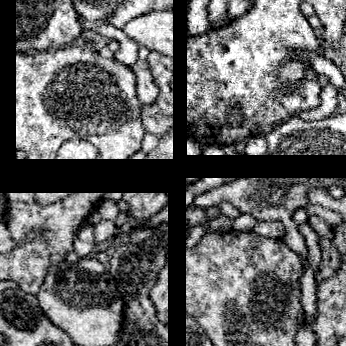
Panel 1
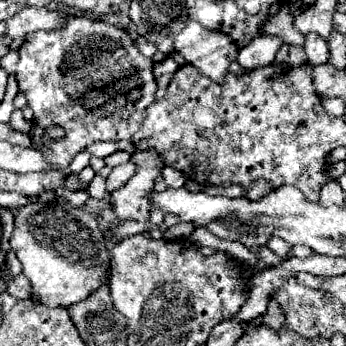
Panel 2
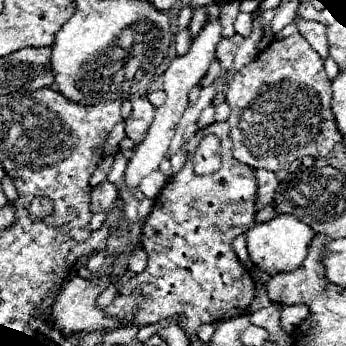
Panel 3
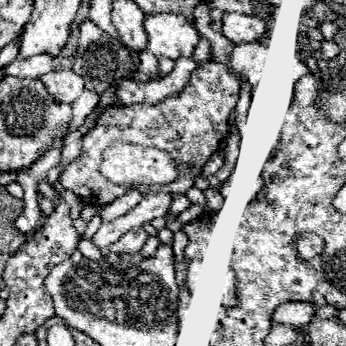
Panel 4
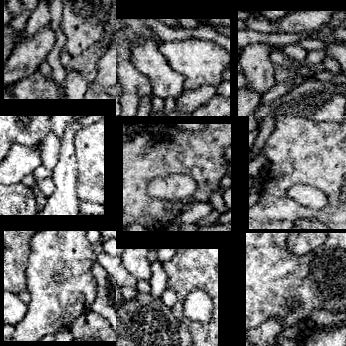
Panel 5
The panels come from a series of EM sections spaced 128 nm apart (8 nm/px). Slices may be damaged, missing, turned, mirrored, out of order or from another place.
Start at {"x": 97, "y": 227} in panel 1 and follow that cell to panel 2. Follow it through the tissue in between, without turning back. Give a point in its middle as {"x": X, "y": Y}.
{"x": 97, "y": 188}

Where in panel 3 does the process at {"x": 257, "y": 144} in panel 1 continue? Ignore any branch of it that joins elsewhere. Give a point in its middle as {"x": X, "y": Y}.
{"x": 137, "y": 261}

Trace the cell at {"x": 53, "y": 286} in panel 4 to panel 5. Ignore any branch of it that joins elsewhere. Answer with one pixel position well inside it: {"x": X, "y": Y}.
{"x": 144, "y": 329}

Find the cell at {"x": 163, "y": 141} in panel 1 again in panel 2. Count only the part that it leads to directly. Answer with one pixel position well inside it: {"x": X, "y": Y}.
{"x": 130, "y": 203}

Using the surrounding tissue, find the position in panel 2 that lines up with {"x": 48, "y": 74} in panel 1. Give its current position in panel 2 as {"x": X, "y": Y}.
{"x": 79, "y": 39}

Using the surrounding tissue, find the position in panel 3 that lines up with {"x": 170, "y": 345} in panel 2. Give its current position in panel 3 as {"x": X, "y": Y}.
{"x": 6, "y": 133}

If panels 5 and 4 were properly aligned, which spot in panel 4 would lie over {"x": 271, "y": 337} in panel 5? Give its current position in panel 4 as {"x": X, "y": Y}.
{"x": 281, "y": 341}

